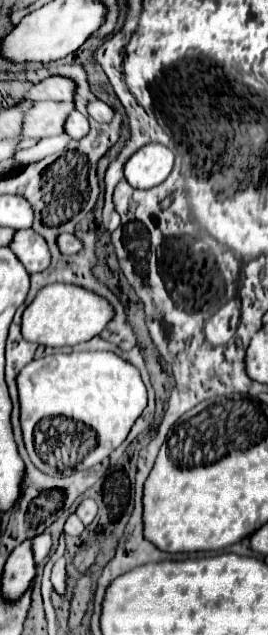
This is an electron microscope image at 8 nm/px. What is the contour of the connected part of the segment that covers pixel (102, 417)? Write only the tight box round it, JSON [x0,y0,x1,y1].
[17,351,147,477]

